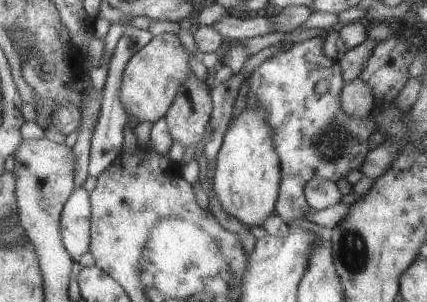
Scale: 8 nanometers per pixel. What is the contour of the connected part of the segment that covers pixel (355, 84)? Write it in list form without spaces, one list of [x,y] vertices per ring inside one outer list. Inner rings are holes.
[[[354,77],[345,83],[340,94],[340,107],[346,115],[354,119],[366,119],[373,106],[371,89],[362,77]]]

